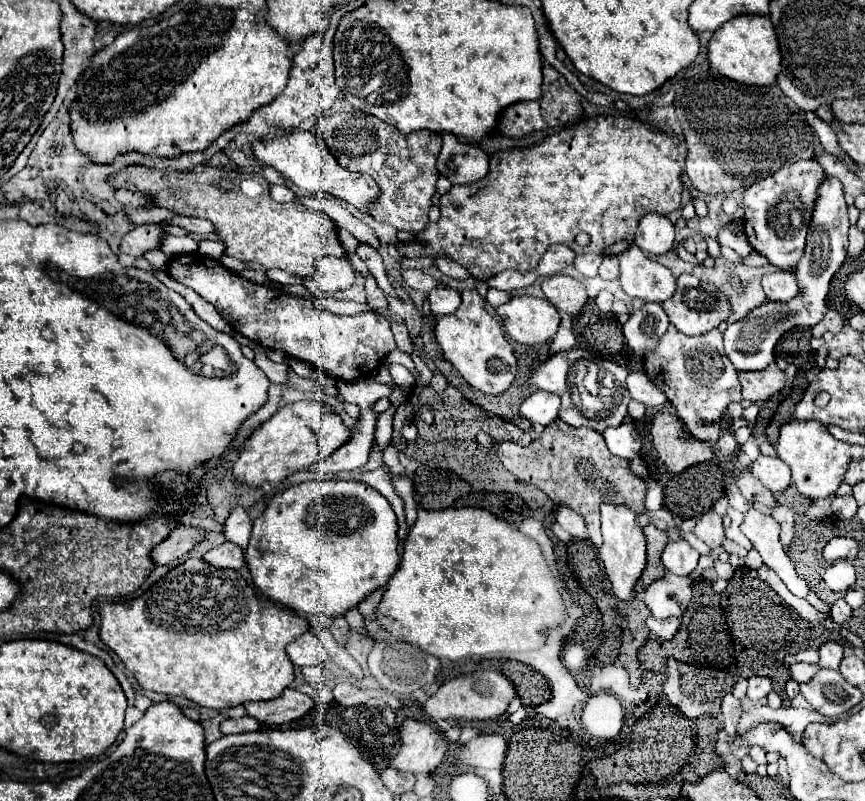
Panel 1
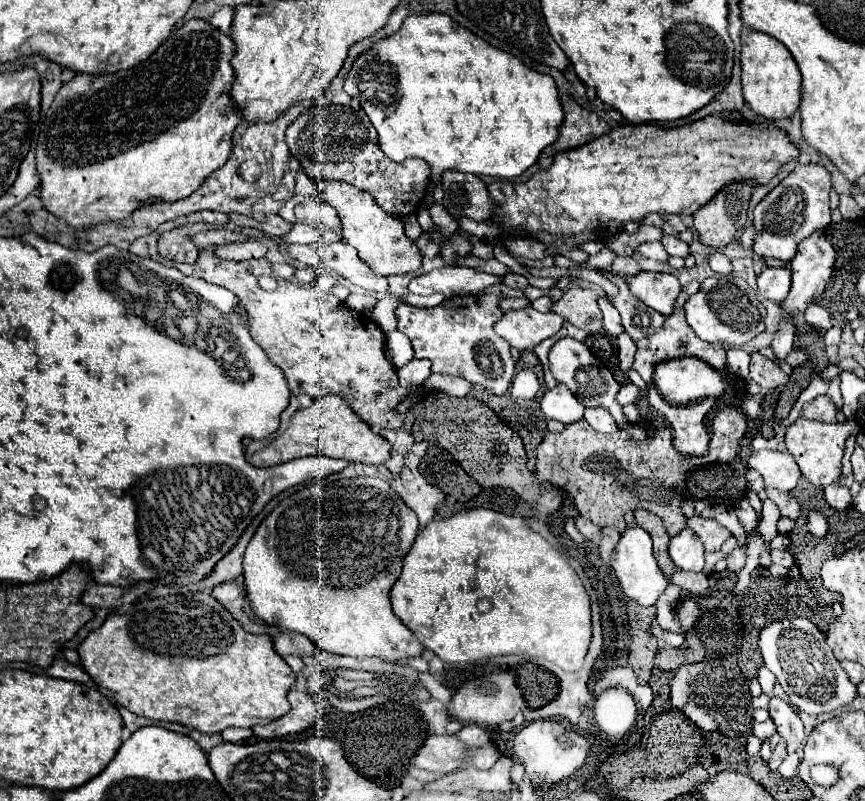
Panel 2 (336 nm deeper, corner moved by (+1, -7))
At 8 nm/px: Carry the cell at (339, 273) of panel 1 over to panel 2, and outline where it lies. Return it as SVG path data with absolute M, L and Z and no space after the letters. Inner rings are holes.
M321 181L317 189L323 193L325 201L337 209L337 215L343 225L343 243L357 249L359 259L371 267L379 275L403 275L413 273L421 267L421 253L413 245L413 241L405 235L405 227L401 219L393 219L385 215L381 207L375 203L373 195L363 189L353 187L351 183L337 183L337 181Z

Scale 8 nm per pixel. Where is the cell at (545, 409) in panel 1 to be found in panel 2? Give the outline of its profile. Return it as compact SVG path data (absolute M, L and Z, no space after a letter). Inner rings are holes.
M557 385L555 389L545 391L541 399L541 411L547 419L555 419L567 425L583 419L585 407L575 399L575 395L565 385Z

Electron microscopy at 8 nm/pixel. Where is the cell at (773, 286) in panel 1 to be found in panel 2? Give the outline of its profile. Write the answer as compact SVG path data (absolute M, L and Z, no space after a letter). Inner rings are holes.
M765 267L757 277L757 287L765 299L781 303L791 287L791 271L785 267Z

